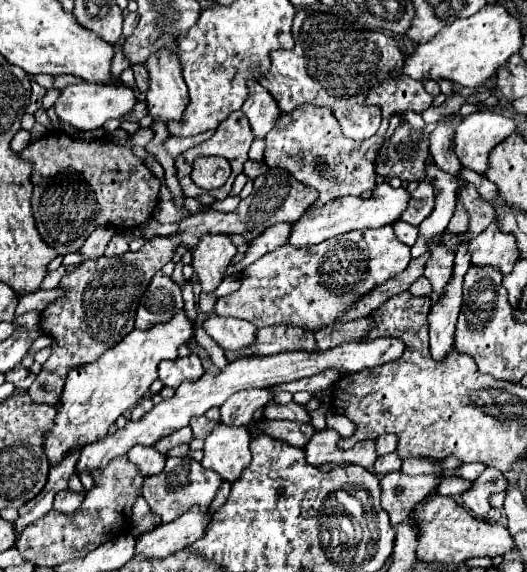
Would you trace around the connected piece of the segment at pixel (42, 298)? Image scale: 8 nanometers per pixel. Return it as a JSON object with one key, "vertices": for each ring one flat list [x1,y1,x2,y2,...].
{"vertices":[[56,286,56,288,52,288,52,290,38,290,38,292,26,294,26,296,20,298,16,312,18,312,18,314,24,314,24,312,28,312,28,310,42,310,42,308,46,308,50,302,54,302,58,296,62,296,60,286]]}

